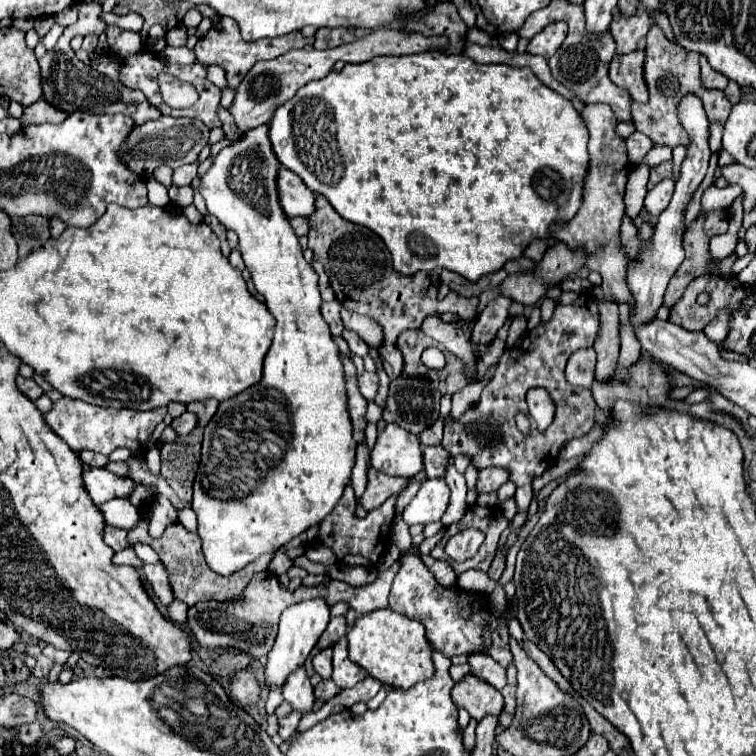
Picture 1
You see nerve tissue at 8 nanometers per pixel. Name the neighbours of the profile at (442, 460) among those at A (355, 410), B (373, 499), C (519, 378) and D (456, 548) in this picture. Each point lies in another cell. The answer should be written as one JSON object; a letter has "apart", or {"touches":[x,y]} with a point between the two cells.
{"A":"apart","B":"apart","C":{"touches":[446,450]},"D":"apart"}

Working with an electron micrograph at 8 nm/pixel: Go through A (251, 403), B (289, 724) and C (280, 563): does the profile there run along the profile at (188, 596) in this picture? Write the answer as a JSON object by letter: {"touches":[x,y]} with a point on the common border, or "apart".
{"A":{"touches":[218,572]},"B":"apart","C":{"touches":[269,561]}}

